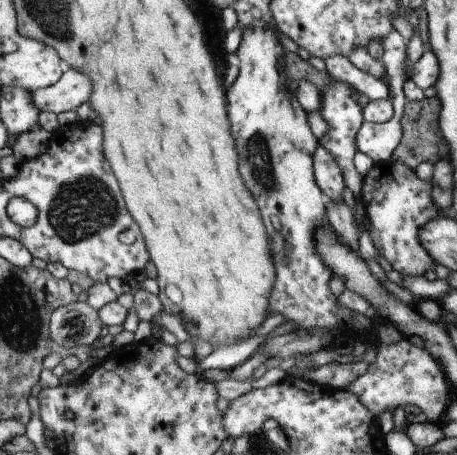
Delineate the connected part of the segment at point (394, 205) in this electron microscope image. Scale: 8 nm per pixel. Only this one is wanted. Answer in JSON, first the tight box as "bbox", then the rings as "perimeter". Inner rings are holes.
{"bbox":[361,161,441,275],"perimeter":[[[394,161],[377,163],[364,177],[361,200],[371,224],[370,236],[379,255],[391,264],[393,270],[403,275],[423,275],[427,270],[434,270],[437,262],[420,242],[420,229],[432,219],[441,217],[441,210],[432,200],[431,181],[417,179],[414,170],[405,164]]]}

